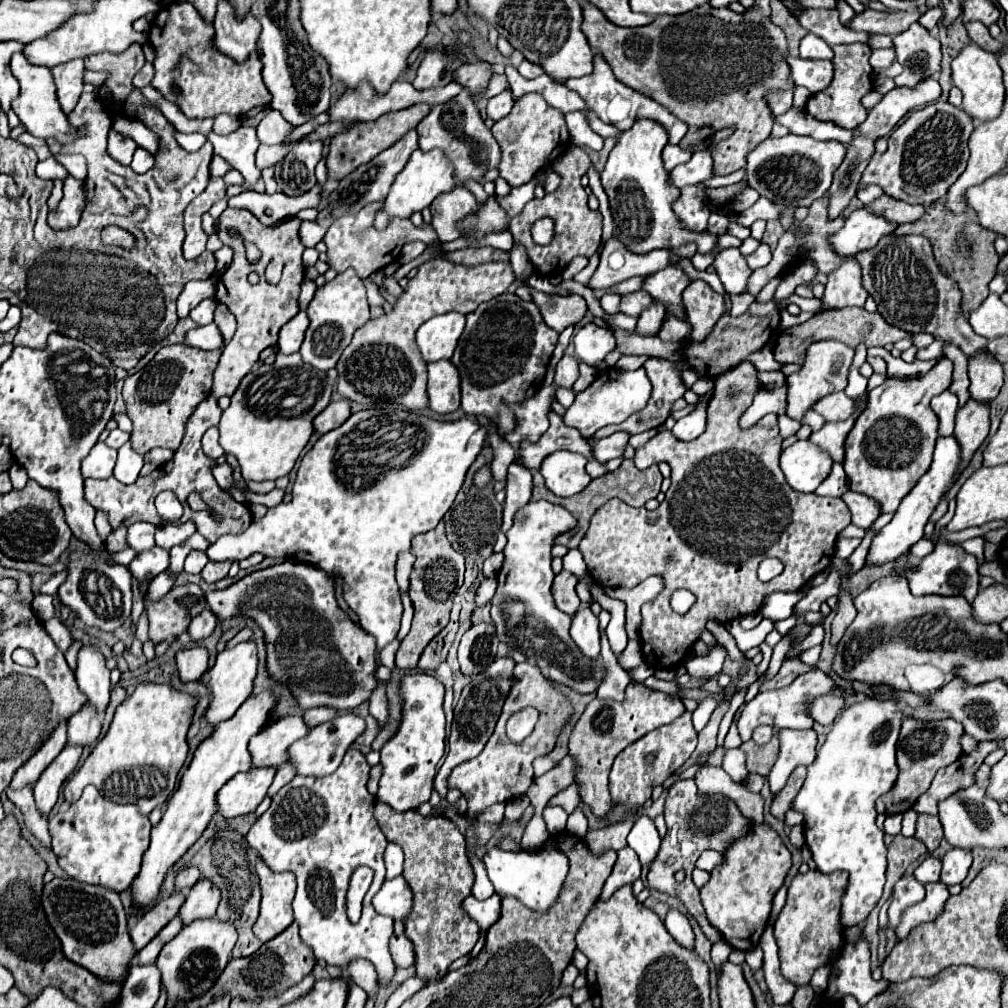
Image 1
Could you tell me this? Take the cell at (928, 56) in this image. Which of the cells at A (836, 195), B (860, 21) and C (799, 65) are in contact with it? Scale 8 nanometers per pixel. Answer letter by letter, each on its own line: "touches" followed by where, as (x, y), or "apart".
A: touches (917, 84)
B: touches (906, 29)
C: apart

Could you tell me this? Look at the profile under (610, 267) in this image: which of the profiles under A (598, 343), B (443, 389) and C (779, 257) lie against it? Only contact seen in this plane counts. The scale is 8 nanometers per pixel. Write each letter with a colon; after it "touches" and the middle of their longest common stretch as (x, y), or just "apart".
A: apart
B: apart
C: apart

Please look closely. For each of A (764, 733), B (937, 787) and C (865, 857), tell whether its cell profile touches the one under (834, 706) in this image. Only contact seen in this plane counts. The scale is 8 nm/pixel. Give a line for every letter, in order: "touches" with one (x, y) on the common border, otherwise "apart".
A: apart
B: apart
C: touches (836, 717)

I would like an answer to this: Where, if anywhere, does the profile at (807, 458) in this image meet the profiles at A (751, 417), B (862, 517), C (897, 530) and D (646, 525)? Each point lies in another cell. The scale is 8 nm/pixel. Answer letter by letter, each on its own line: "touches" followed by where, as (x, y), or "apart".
A: apart
B: apart
C: apart
D: touches (786, 479)

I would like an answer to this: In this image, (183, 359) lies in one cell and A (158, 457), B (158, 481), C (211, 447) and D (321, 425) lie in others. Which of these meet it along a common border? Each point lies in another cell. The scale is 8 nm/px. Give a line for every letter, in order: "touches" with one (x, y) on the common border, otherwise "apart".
A: touches (159, 447)
B: touches (188, 421)
C: apart
D: apart

